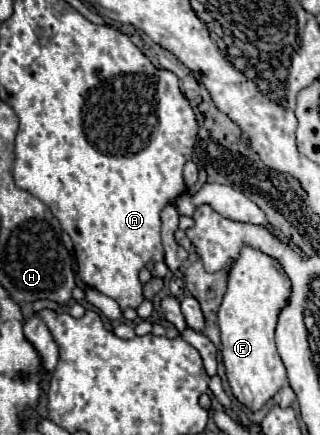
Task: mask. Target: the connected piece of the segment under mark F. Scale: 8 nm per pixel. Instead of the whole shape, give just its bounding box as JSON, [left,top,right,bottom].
[218,244,292,410]

